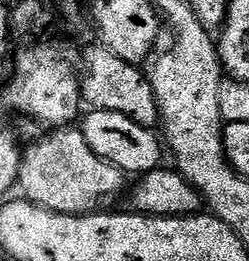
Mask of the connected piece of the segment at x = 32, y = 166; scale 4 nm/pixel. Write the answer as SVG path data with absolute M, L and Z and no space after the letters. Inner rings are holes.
M57 127L50 133L53 133L50 137L41 137L30 149L24 150L19 178L19 189L25 192L22 193L24 200L47 211L80 217L92 214L100 201L115 196L124 187L126 174L95 155L95 151L87 147L87 139L80 128Z

